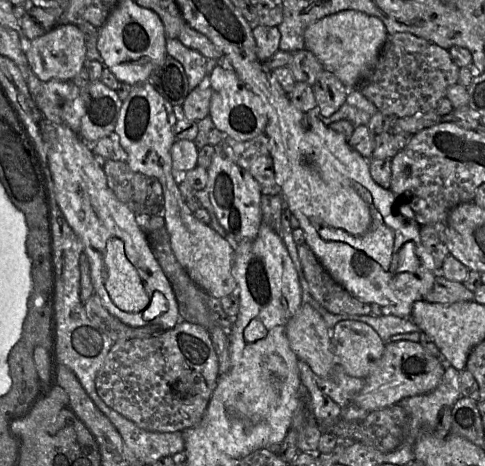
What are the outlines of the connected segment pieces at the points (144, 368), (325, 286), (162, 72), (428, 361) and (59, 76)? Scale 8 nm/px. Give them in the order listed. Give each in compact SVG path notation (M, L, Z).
M180 321L173 329L149 338L115 341L98 372L96 391L103 402L138 427L150 432L181 432L203 418L219 378L219 361L209 330Z
M306 243L297 246L297 250L309 290L320 305L336 315L371 315L370 305L355 298L338 284Z
M169 55L152 70L147 81L172 106L182 105L189 94L183 66Z
M386 342L380 361L365 378L364 387L353 401L356 406L369 412L398 405L407 397L432 392L441 382L445 367L441 357L428 353L419 342Z
M56 25L42 35L29 41L29 44L26 46L28 65L40 81L71 81L85 66L85 42L84 35L77 25Z

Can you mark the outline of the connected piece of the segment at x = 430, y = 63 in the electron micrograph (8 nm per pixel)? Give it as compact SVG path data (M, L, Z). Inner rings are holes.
M407 32L389 35L373 70L356 87L382 114L403 118L435 111L447 89L459 80L460 68L449 51Z

